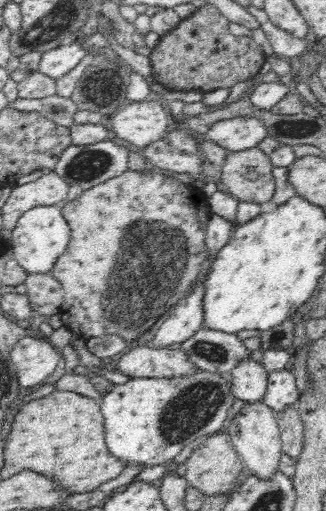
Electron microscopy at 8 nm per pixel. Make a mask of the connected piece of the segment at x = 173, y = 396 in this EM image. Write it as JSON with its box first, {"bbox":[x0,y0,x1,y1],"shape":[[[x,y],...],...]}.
{"bbox":[101,370,234,471],"shape":[[[201,370],[192,376],[182,378],[131,378],[125,384],[115,384],[102,398],[101,403],[101,411],[105,417],[105,442],[109,453],[117,460],[125,462],[125,466],[141,466],[142,471],[146,467],[165,465],[190,442],[220,431],[234,403],[231,393],[232,382],[226,374]]]}

